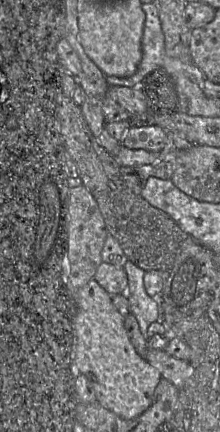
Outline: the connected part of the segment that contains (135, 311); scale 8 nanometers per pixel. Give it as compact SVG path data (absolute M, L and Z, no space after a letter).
M131 261L123 267L128 277L127 297L130 312L136 317L141 332L145 335L151 323L162 320L162 309L158 299L150 297L144 287L145 271Z

